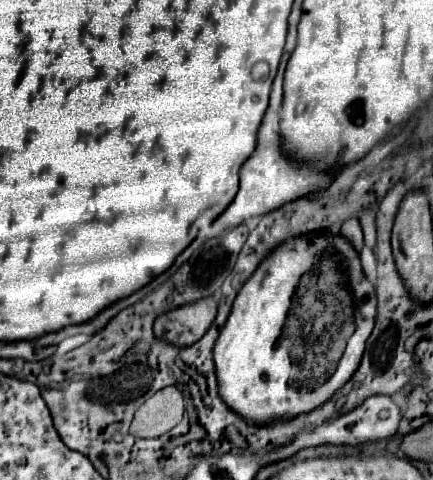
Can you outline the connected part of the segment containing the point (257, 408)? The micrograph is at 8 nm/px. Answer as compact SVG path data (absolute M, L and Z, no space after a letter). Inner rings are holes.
M326 234L326 236L302 236L302 240L290 240L290 244L282 244L282 248L276 248L260 266L258 272L242 286L234 300L234 308L228 316L228 322L220 330L218 344L214 346L214 362L216 362L216 376L218 376L218 388L220 398L226 402L230 410L234 410L240 418L244 416L246 422L264 426L276 420L290 420L300 414L308 414L322 404L326 404L336 390L340 390L356 372L360 366L366 340L374 328L374 316L376 316L376 296L374 286L368 282L368 278L362 272L358 254L350 248L350 242L342 236ZM332 244L332 252L336 256L336 262L348 270L350 274L350 286L356 306L356 332L350 336L348 346L344 350L344 356L338 364L338 370L334 376L322 384L316 390L298 390L288 386L288 356L276 356L276 342L280 338L286 314L292 304L292 294L300 282L300 278L312 268L314 262L318 262L324 256L324 250Z

